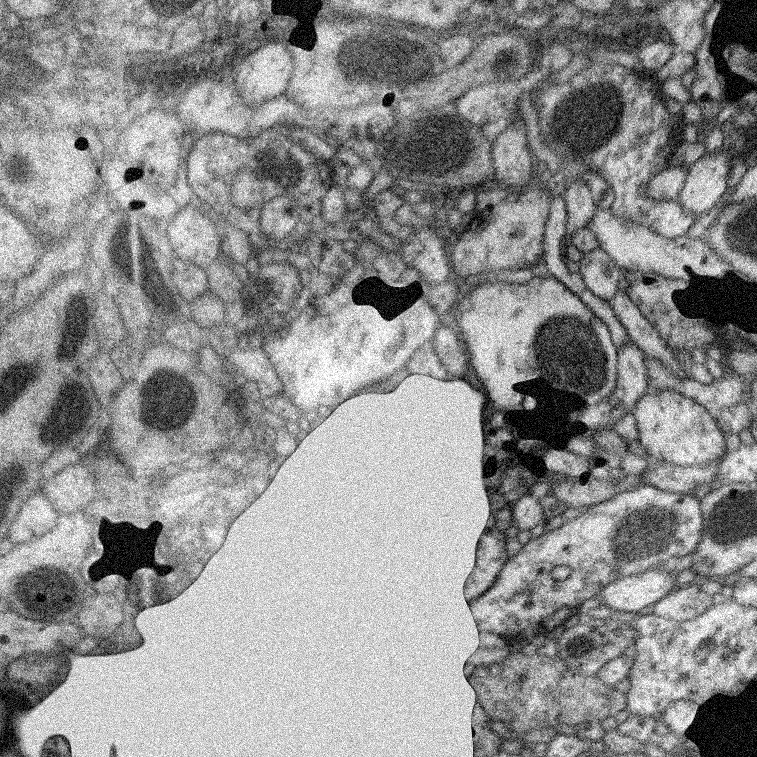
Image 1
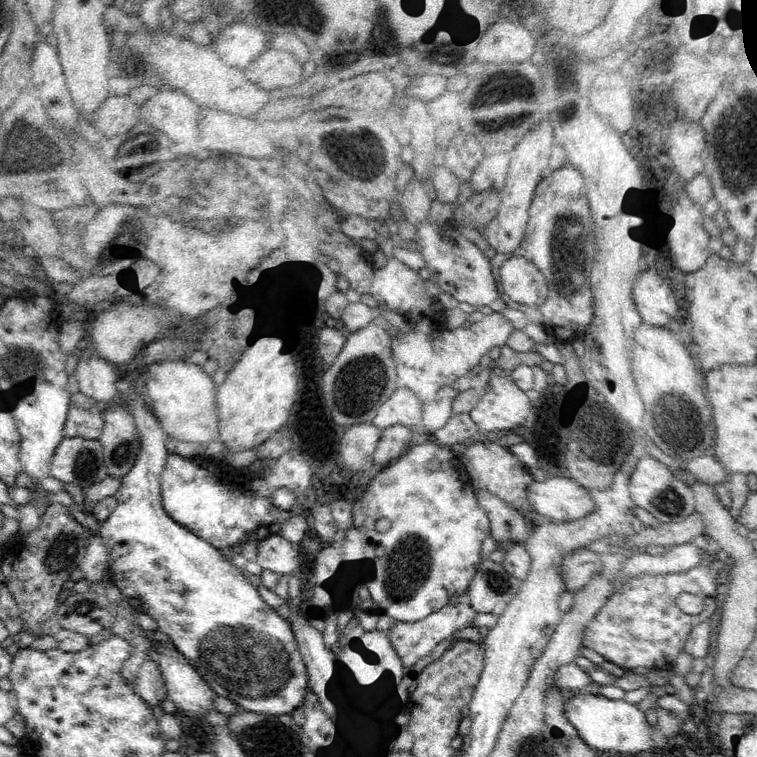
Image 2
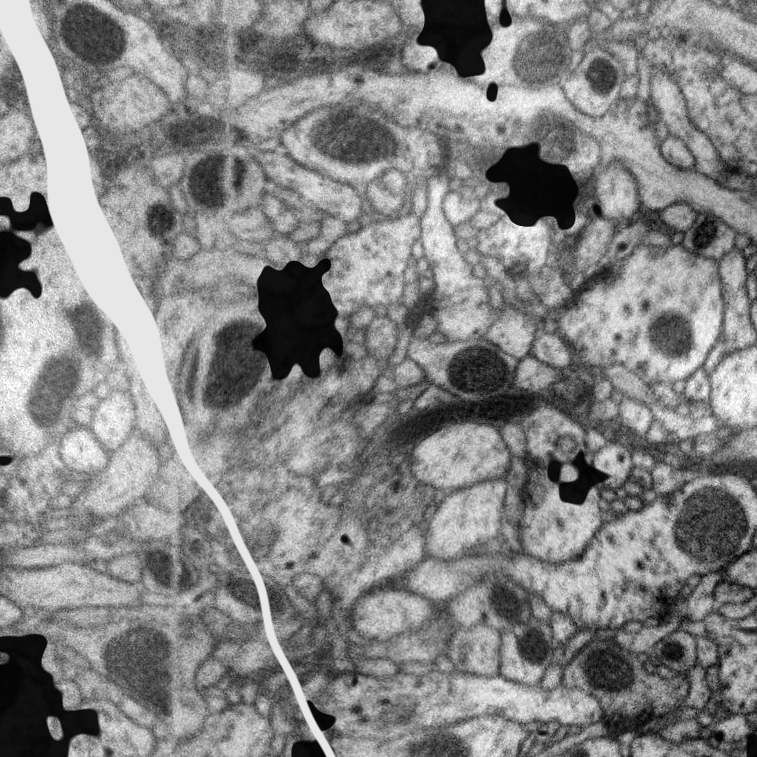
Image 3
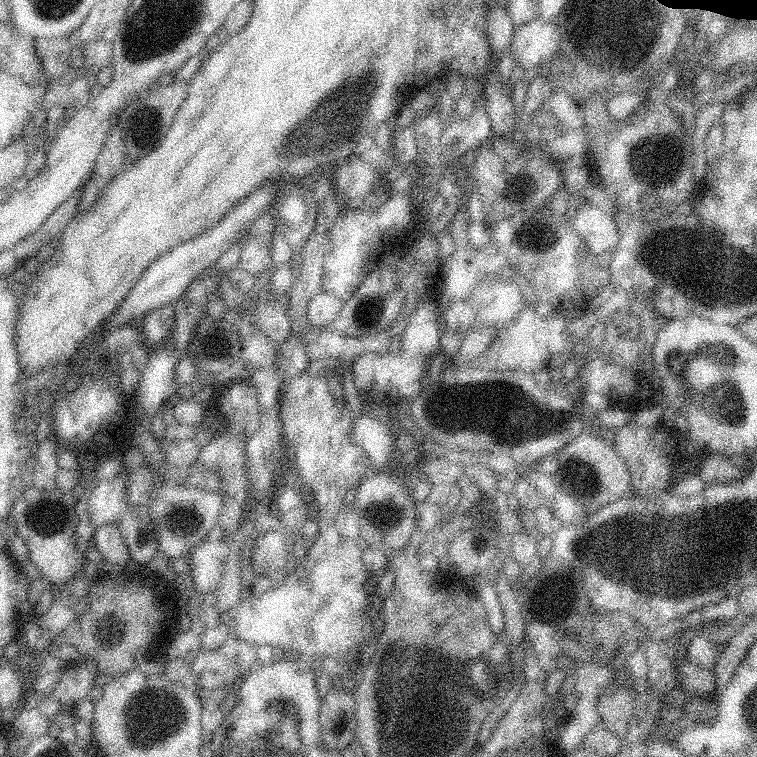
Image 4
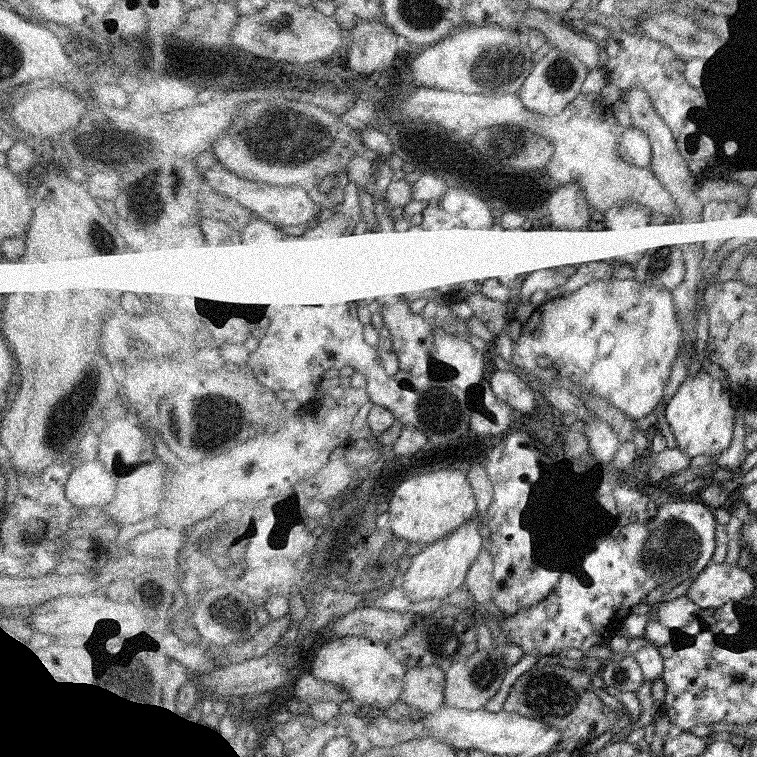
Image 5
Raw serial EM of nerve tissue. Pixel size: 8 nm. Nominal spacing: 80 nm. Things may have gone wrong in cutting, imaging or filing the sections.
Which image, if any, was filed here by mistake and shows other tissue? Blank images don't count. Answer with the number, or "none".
4

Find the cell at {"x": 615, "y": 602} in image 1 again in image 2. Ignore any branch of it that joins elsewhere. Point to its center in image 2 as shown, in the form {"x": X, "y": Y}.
{"x": 191, "y": 697}

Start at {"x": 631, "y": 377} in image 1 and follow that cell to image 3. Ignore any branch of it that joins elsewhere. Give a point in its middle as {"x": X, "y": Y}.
{"x": 738, "y": 333}

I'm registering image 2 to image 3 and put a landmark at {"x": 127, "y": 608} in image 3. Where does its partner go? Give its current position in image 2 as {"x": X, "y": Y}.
{"x": 74, "y": 126}

